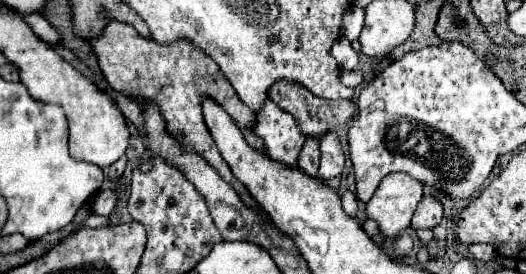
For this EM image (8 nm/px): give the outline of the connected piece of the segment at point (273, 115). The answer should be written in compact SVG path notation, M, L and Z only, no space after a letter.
M268 99L268 105L264 105L264 113L256 117L256 135L264 139L268 157L272 161L288 165L290 169L298 169L298 155L304 145L304 137L300 137L300 129L296 129L296 121L292 121L288 113L280 113L280 109L276 109L276 105L270 103L270 99Z

